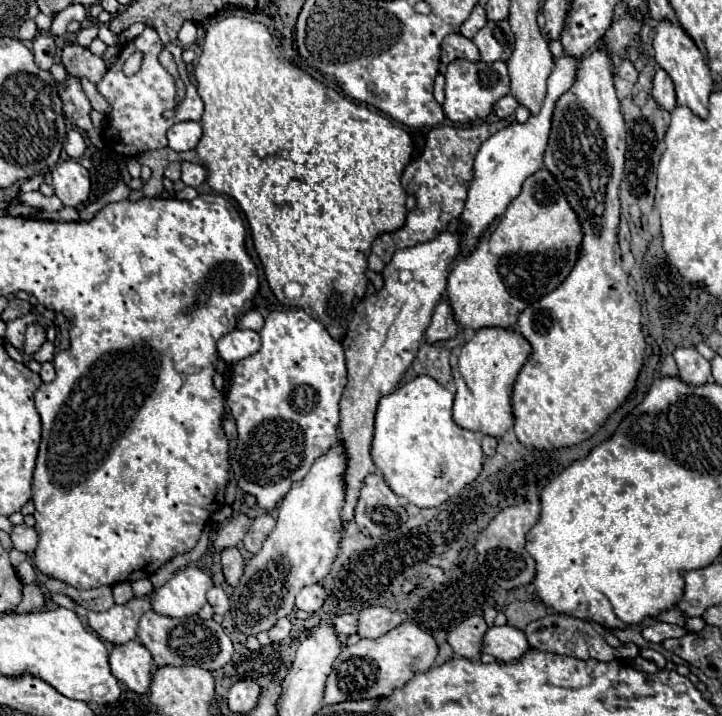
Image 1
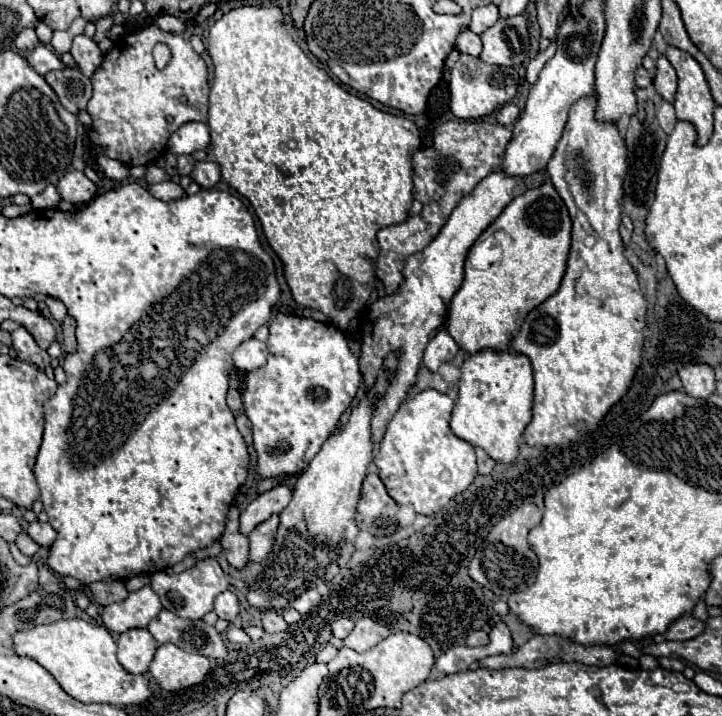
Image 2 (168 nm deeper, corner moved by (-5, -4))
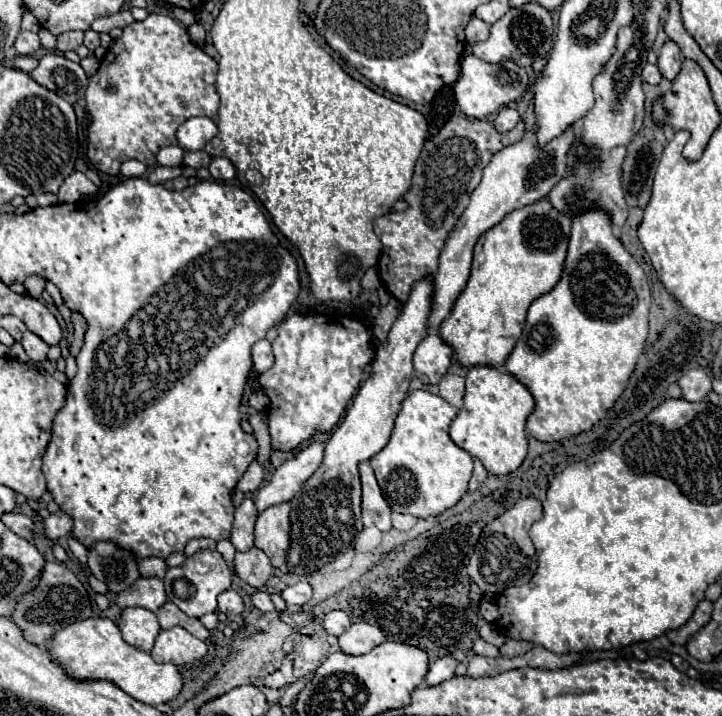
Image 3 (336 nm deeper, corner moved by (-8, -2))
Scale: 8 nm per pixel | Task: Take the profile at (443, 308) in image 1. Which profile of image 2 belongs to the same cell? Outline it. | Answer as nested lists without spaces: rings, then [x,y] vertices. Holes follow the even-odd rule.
[[[443,328],[439,330],[427,344],[425,348],[425,356],[423,356],[423,364],[431,370],[437,372],[441,362],[451,362],[453,356],[459,352],[457,342],[451,338],[451,334]]]

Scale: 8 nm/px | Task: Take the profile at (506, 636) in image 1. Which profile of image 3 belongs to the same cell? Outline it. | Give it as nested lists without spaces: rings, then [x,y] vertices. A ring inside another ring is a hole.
[[[446,656],[446,658],[440,658],[436,662],[432,662],[428,666],[428,674],[426,674],[426,684],[428,686],[438,686],[446,680],[450,680],[454,676],[454,668],[456,668],[456,660],[452,656]]]

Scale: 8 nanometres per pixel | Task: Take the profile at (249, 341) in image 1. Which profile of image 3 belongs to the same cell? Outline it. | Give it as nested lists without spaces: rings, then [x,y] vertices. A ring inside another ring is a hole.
[[[260,340],[252,346],[252,360],[254,360],[254,370],[264,372],[270,370],[274,364],[274,354],[272,354],[272,344],[268,340]]]

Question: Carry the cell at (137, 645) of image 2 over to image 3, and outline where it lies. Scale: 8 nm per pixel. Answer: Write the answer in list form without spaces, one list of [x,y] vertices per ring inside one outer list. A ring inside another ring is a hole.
[[[140,606],[124,608],[118,626],[120,626],[122,638],[128,644],[134,644],[146,652],[152,650],[154,640],[160,632],[160,624],[158,624],[156,614],[150,610],[144,610]]]

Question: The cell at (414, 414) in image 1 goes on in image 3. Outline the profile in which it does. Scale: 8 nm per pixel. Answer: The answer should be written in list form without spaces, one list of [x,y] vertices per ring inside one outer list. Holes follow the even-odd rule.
[[[414,390],[404,398],[388,444],[370,458],[380,490],[394,512],[412,514],[416,518],[438,516],[468,492],[472,456],[458,448],[448,436],[450,422],[456,414],[458,408],[426,390]]]

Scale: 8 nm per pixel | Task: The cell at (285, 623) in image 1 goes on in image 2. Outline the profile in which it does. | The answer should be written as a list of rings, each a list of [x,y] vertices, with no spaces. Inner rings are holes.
[[[273,610],[263,612],[261,620],[263,620],[263,628],[265,628],[267,634],[277,634],[277,632],[285,632],[287,630],[287,622],[283,620],[283,616],[273,612]]]

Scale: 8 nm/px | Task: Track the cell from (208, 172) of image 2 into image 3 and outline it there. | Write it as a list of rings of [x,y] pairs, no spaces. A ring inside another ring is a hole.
[[[214,158],[210,164],[210,174],[216,182],[228,182],[234,180],[236,168],[232,166],[232,162],[228,162],[228,158]]]

